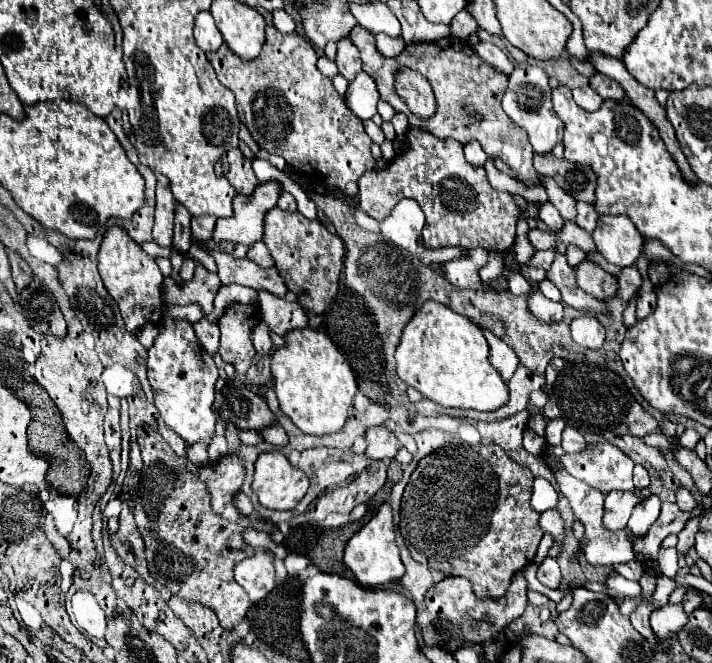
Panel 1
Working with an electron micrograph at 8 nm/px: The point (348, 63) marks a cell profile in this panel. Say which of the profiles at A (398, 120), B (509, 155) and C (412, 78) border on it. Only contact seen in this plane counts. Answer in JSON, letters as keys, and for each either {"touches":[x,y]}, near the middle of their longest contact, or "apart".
{"A":"apart","B":{"touches":[358,51]},"C":"apart"}

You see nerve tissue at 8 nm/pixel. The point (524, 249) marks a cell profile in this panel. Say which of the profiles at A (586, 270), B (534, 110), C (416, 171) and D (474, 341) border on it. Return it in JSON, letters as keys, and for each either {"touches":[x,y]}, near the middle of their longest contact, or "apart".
{"A":"apart","B":"apart","C":{"touches":[515,233]},"D":"apart"}

